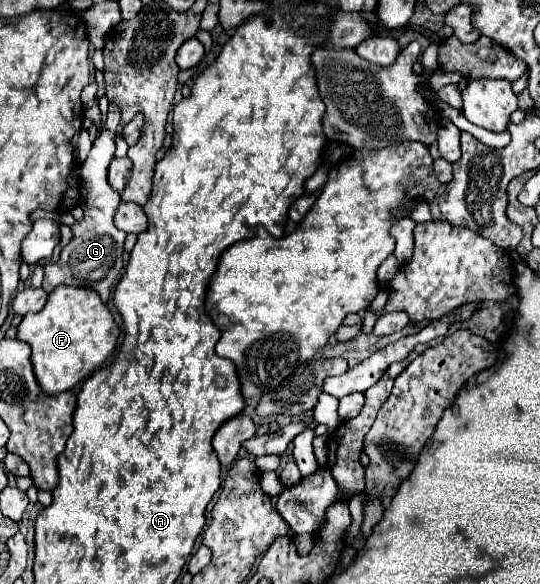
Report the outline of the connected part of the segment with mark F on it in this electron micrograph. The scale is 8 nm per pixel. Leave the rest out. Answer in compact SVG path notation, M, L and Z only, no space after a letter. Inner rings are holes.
M75 286L55 288L49 294L45 308L25 314L17 330L17 338L31 346L35 376L47 394L59 394L83 382L85 376L97 370L113 354L121 334L99 294Z

